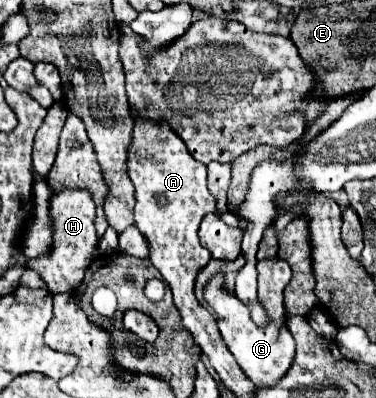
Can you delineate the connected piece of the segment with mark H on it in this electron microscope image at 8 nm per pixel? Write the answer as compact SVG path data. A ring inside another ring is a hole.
M63 189L59 193L51 193L49 197L49 213L53 221L53 243L51 249L31 261L27 261L27 269L39 273L41 281L47 289L55 293L69 293L79 287L83 281L85 269L91 265L97 253L97 231L95 231L95 201L87 189Z

